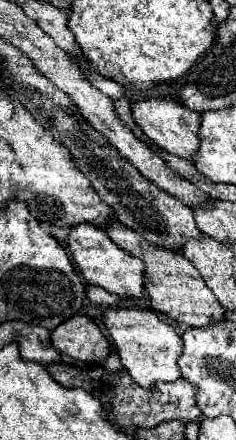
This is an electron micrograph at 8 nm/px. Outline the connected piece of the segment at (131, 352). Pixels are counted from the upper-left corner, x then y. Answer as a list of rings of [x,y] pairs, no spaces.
[[[117,307],[105,311],[105,327],[109,329],[109,337],[115,343],[123,367],[131,373],[133,381],[143,389],[155,387],[155,381],[175,381],[183,379],[179,369],[179,355],[183,353],[181,335],[167,323],[163,323],[151,309],[135,309],[135,307]]]

